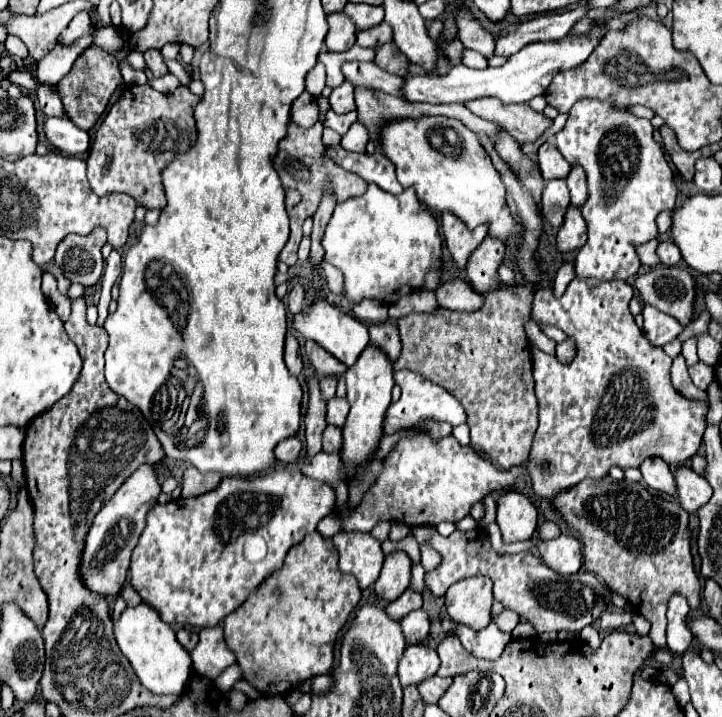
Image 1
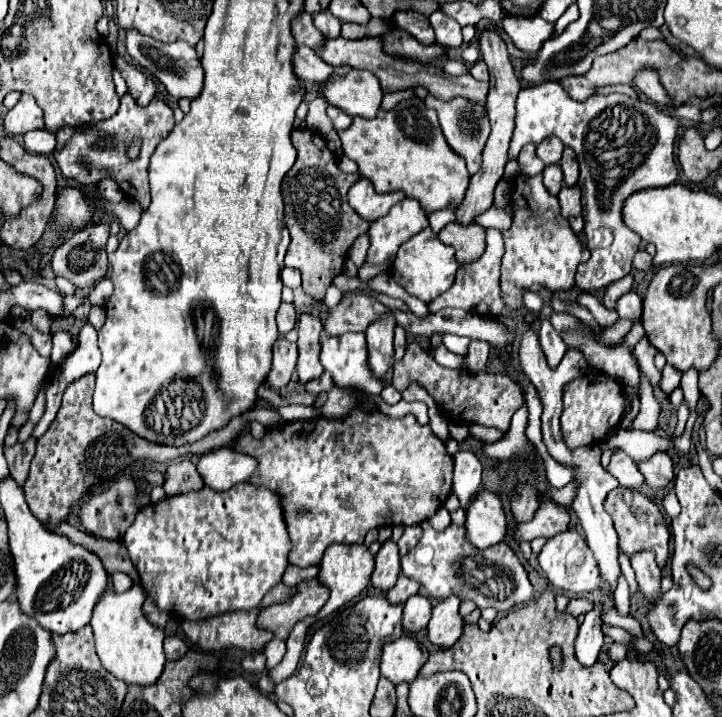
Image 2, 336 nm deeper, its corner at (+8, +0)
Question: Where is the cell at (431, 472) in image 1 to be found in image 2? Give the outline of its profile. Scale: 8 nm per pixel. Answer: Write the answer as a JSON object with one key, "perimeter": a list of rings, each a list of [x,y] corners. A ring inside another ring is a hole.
{"perimeter":[[[360,408],[352,410],[352,414],[346,420],[326,420],[326,418],[318,418],[318,420],[308,420],[308,422],[286,422],[280,428],[272,428],[268,430],[268,434],[264,436],[264,440],[256,440],[252,436],[242,436],[236,440],[234,444],[236,450],[242,450],[246,454],[252,454],[258,458],[258,468],[252,474],[250,482],[252,484],[264,484],[266,488],[272,490],[280,490],[280,494],[284,494],[284,516],[286,516],[286,524],[288,524],[288,534],[292,540],[292,552],[290,552],[290,564],[296,566],[310,566],[310,564],[318,564],[322,560],[324,550],[334,544],[334,542],[342,542],[342,544],[362,544],[364,536],[368,530],[372,528],[380,528],[380,526],[412,526],[412,524],[420,524],[424,520],[428,520],[432,516],[432,512],[436,512],[446,498],[452,492],[452,472],[454,472],[454,458],[448,454],[446,444],[434,436],[430,426],[422,426],[416,422],[414,414],[408,414],[404,418],[390,418],[386,414],[382,414],[380,410],[366,414]]]}

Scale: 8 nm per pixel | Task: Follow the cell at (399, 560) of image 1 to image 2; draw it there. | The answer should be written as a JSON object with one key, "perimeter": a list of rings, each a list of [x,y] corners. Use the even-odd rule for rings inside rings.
{"perimeter":[[[386,540],[380,548],[380,552],[376,554],[376,566],[372,572],[372,586],[382,592],[388,592],[396,584],[400,572],[402,570],[400,570],[398,546],[396,546],[396,542]]]}

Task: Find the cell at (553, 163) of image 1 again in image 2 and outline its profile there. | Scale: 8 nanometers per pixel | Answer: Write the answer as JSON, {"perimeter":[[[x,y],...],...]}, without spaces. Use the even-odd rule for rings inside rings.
{"perimeter":[[[548,138],[544,140],[538,148],[536,148],[536,154],[538,158],[548,166],[548,164],[558,164],[560,156],[562,156],[562,150],[564,150],[564,144],[558,140],[558,138]]]}

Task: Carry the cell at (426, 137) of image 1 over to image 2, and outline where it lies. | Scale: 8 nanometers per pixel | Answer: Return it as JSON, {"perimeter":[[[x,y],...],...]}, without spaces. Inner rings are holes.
{"perimeter":[[[418,98],[412,100],[402,100],[394,110],[384,112],[380,110],[376,118],[360,118],[356,116],[352,120],[352,126],[346,130],[338,132],[342,140],[342,150],[344,156],[354,160],[360,168],[360,174],[370,178],[376,192],[392,192],[392,190],[402,190],[406,196],[416,198],[426,212],[434,210],[444,210],[448,204],[450,206],[460,206],[468,188],[470,174],[466,170],[464,158],[456,154],[448,142],[444,140],[444,134],[440,132],[440,124],[436,118],[436,112],[430,108],[424,108],[424,102]]]}

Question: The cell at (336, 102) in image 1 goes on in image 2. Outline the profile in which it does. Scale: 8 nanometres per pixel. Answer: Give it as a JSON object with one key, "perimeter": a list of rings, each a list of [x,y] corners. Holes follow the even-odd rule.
{"perimeter":[[[328,106],[328,116],[330,116],[332,124],[334,124],[334,130],[344,130],[344,128],[348,128],[352,124],[352,118],[344,116],[344,112],[340,108],[336,108],[336,106]]]}

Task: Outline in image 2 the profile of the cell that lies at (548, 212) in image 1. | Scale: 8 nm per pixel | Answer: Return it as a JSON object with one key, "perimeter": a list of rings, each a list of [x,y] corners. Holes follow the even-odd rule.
{"perimeter":[[[554,164],[554,166],[546,166],[544,172],[542,172],[542,176],[544,176],[544,186],[548,188],[548,192],[556,196],[556,194],[560,192],[560,188],[564,186],[560,166],[558,166],[558,164]]]}

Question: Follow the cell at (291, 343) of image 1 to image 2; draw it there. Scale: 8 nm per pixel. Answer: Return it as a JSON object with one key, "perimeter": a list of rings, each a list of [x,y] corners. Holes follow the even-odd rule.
{"perimeter":[[[284,336],[276,340],[274,344],[274,362],[272,362],[272,370],[266,378],[266,382],[280,390],[282,386],[286,386],[290,382],[290,376],[296,368],[296,358],[298,358],[298,350],[296,344],[288,342]]]}

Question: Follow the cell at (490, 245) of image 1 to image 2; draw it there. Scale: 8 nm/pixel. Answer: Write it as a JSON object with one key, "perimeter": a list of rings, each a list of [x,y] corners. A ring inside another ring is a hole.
{"perimeter":[[[450,222],[440,230],[438,238],[456,250],[456,260],[460,266],[480,258],[486,248],[486,234],[480,224],[462,226],[462,224]]]}

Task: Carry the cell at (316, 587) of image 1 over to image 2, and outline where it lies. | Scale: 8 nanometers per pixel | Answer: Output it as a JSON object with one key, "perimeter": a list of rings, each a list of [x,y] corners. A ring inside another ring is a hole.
{"perimeter":[[[318,578],[304,580],[296,586],[296,594],[284,602],[276,602],[260,608],[258,628],[268,630],[278,640],[286,640],[296,622],[306,616],[316,616],[316,612],[326,604],[328,588],[320,584]]]}

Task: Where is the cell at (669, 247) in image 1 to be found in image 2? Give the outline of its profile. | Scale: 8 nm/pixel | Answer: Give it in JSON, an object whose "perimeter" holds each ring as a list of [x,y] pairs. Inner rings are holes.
{"perimeter":[[[638,250],[636,256],[634,256],[634,264],[632,266],[636,270],[648,270],[652,266],[652,256],[646,250]]]}

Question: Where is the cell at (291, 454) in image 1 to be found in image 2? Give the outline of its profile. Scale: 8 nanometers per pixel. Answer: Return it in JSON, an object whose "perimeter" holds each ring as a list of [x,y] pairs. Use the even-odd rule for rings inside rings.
{"perimeter":[[[224,446],[204,454],[198,462],[198,468],[200,468],[200,476],[204,476],[204,482],[210,488],[228,490],[234,484],[246,482],[254,474],[258,466],[256,462],[258,460],[254,456]]]}

